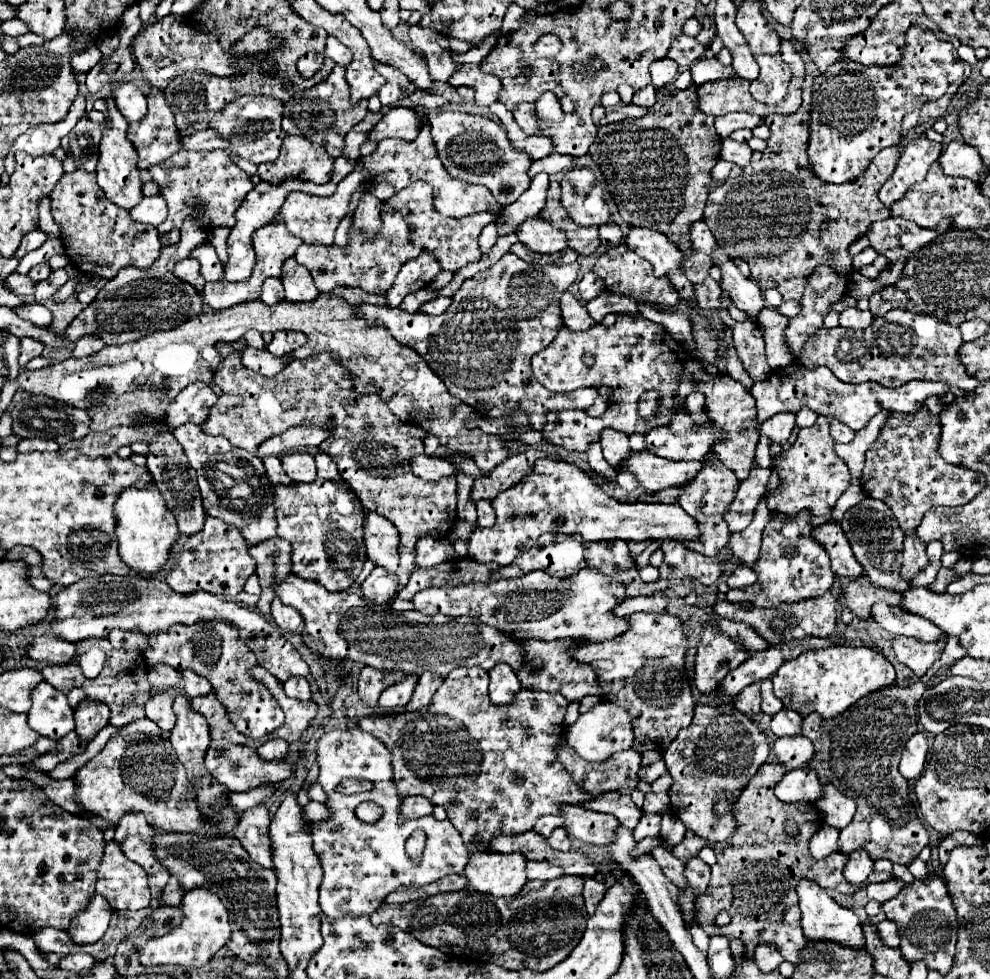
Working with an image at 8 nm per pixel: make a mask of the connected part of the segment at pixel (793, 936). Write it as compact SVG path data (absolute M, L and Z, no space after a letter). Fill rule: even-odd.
M772 921L766 925L764 931L760 931L760 943L766 945L776 945L776 949L780 949L780 953L784 953L784 959L790 963L798 963L798 951L804 947L806 937L800 929L800 925L786 925L786 923L778 923Z

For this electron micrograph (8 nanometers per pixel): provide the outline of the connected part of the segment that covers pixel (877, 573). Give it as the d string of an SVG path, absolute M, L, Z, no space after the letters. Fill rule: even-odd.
M864 497L858 505L854 505L852 509L848 509L844 513L840 525L852 545L852 551L854 551L858 563L864 567L870 581L878 587L896 589L896 591L904 593L908 589L908 583L900 579L904 533L900 531L898 521L896 521L896 517L892 517L892 511L888 509L888 505L882 503L880 499Z

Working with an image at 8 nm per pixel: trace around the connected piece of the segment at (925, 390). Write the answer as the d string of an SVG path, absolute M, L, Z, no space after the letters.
M792 363L782 369L774 369L768 379L754 381L752 395L756 399L758 407L758 421L766 421L768 417L788 411L798 413L802 407L812 409L816 415L824 415L828 419L838 419L844 425L848 425L852 431L858 431L868 425L868 421L880 411L880 409L892 409L896 413L914 413L924 405L924 399L930 395L944 395L952 393L956 397L964 395L964 389L946 387L942 383L928 383L928 381L908 381L898 389L884 389L882 385L870 381L860 385L850 385L834 377L834 373L828 367L814 367L808 369L804 365Z

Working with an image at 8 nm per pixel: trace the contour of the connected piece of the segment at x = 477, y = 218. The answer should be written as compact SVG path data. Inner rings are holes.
M416 181L410 187L402 189L400 193L396 193L394 197L390 197L388 201L382 203L382 229L376 235L376 239L368 241L368 239L360 237L354 229L350 229L348 231L348 237L350 237L348 247L338 249L334 245L324 247L324 245L304 245L302 243L298 247L298 251L296 251L296 261L312 273L312 279L314 279L316 287L320 289L320 293L330 293L334 287L344 285L344 287L360 287L366 293L378 293L378 295L382 295L382 293L386 293L390 289L390 285L396 279L400 267L408 259L418 257L422 251L440 253L440 263L442 263L442 269L446 269L446 271L458 271L466 263L478 261L482 255L480 255L476 239L478 239L482 227L488 225L488 223L492 223L492 221L494 221L494 213L476 213L472 217L460 217L460 219L440 215L434 209L434 205L432 205L432 189L430 189L430 185L424 183L424 181Z

